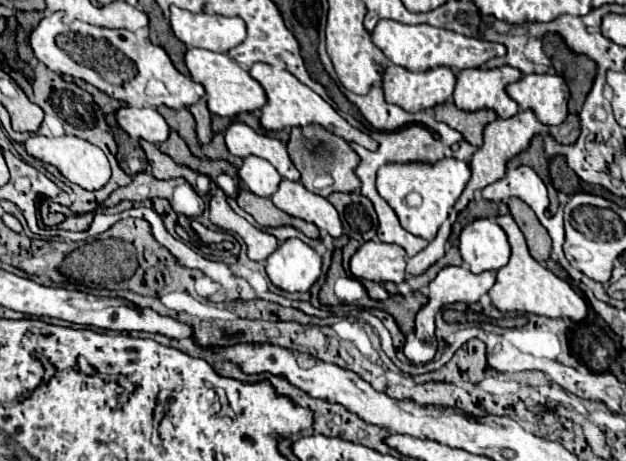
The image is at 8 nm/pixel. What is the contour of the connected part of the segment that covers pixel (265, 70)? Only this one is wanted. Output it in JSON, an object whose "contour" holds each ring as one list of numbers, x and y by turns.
{"contour":[[258,62,258,64,254,64,250,68,250,76,260,82,260,86,264,88,266,98,268,98,266,104,262,106,262,110,260,110,260,124,262,124,262,128,266,128,266,130,284,130,284,128,292,128,292,126,320,124,328,132,344,138,346,142,356,142,356,144,360,144,360,146,364,146,368,150,376,150,378,144,368,134,364,134,358,128,350,126,328,102,324,102,312,88,308,88,306,84,302,84,290,72,276,70,276,68,268,66,268,64]]}

